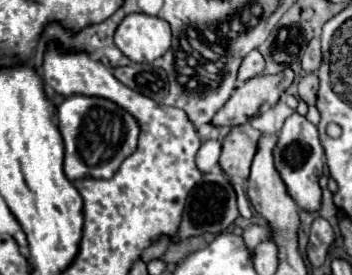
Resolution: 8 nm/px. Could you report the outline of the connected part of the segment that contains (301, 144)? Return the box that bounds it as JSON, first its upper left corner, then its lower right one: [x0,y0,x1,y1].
[273,113,325,211]

